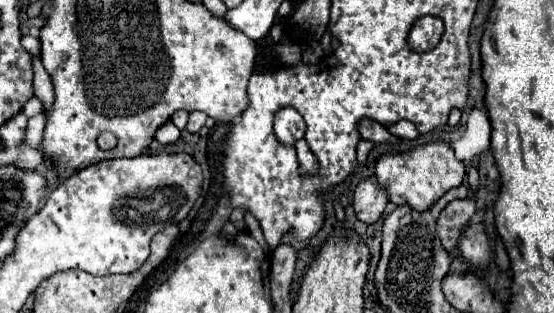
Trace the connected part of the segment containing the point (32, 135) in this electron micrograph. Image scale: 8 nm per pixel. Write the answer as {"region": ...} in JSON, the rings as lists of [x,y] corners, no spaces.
{"region":[[[35,114],[33,118],[29,118],[27,144],[31,144],[31,148],[39,148],[43,140],[43,128],[45,128],[45,114]]]}

